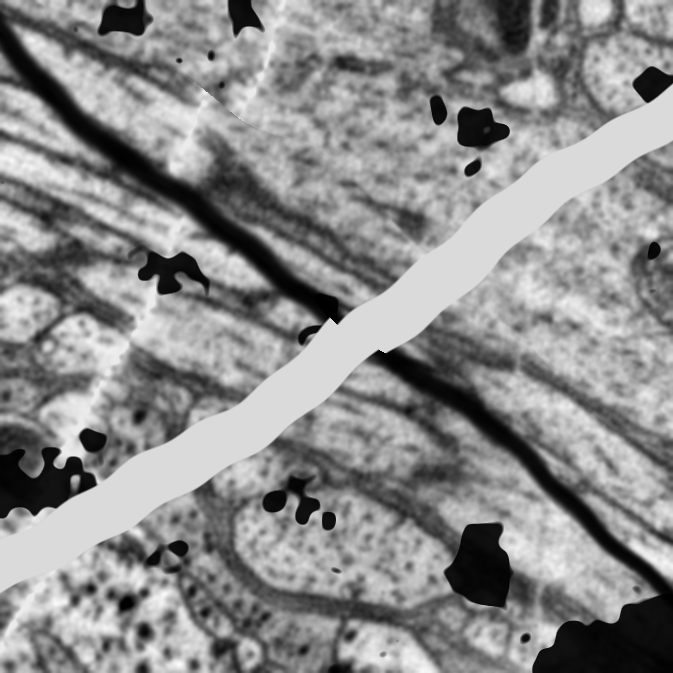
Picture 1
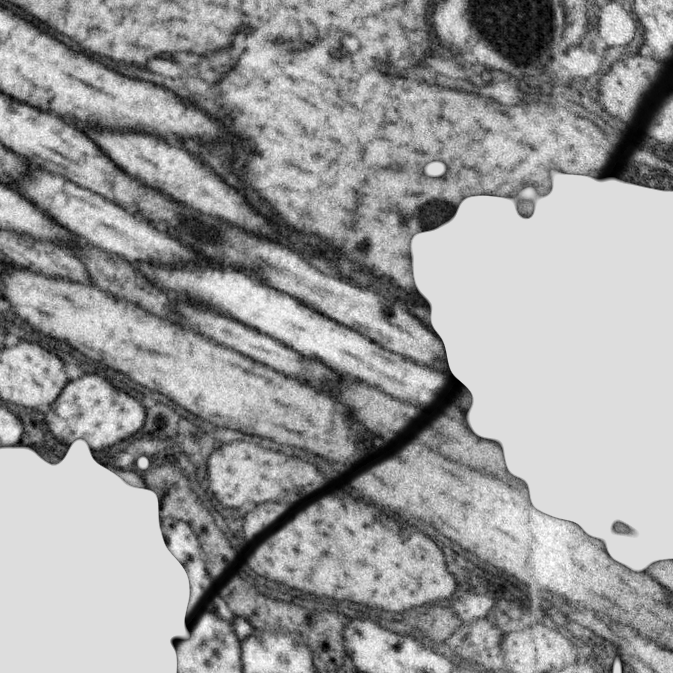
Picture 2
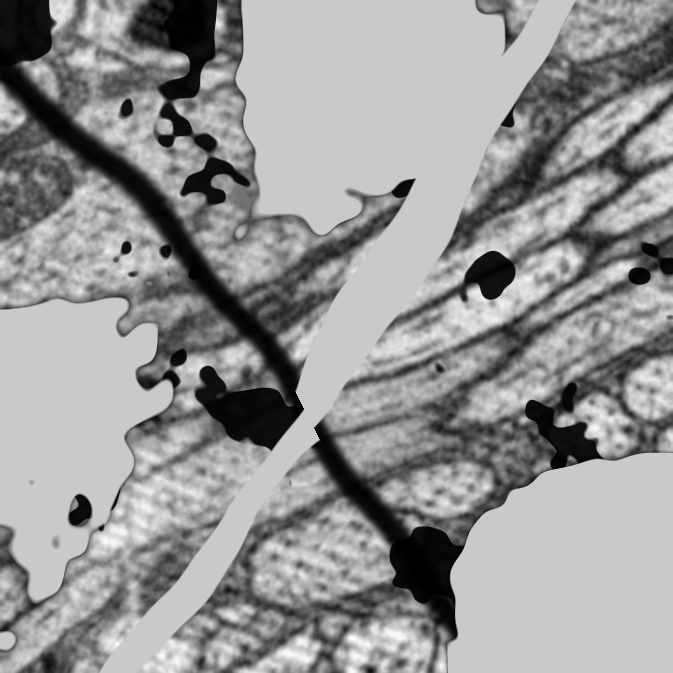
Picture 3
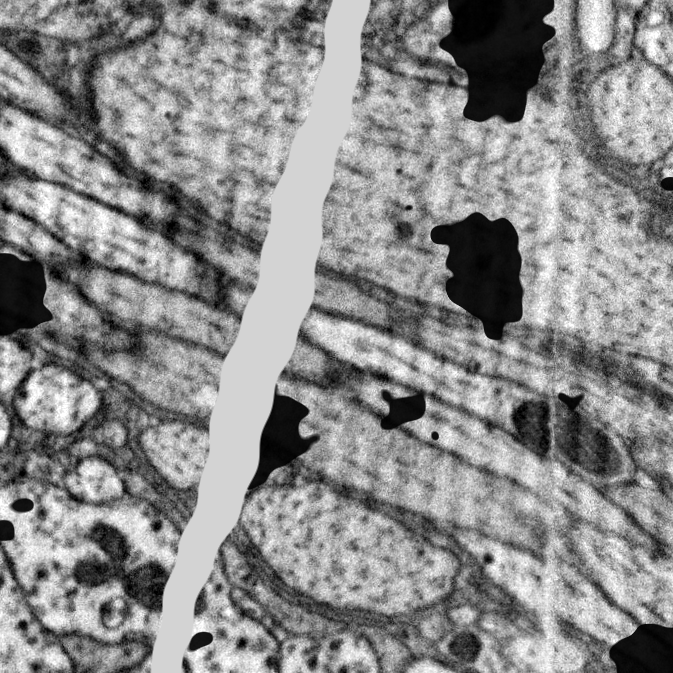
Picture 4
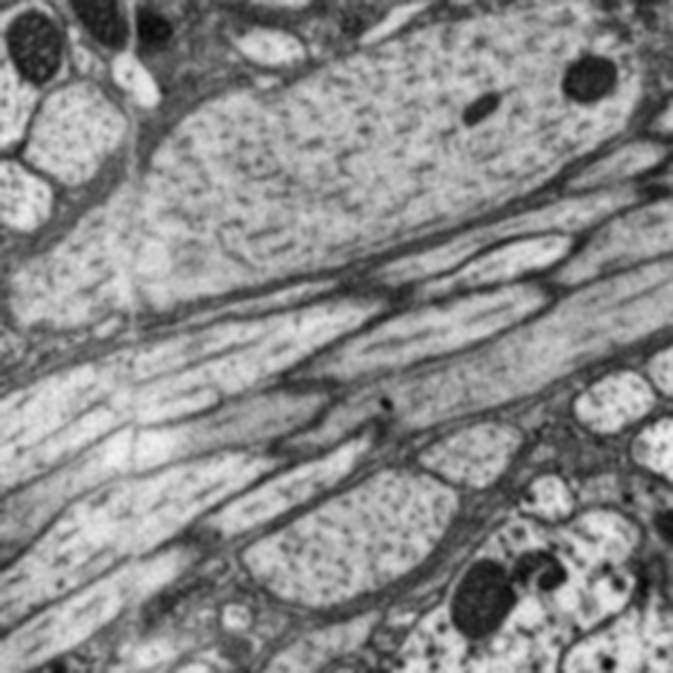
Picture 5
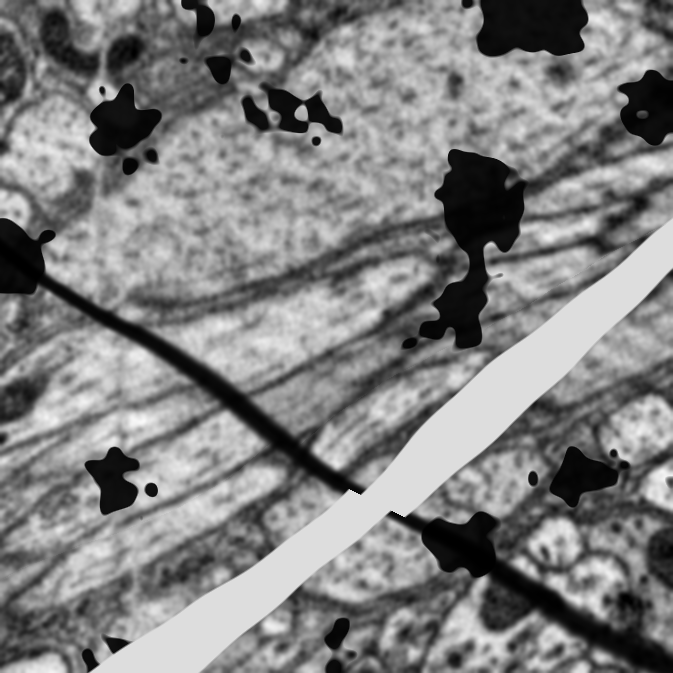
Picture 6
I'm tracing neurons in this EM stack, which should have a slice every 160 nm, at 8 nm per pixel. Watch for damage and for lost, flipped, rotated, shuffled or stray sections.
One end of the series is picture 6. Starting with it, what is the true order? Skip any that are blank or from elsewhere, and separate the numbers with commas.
6, 5, 4, 3, 2, 1

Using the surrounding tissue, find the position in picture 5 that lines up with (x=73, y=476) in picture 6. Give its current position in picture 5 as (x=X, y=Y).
(x=89, y=495)

